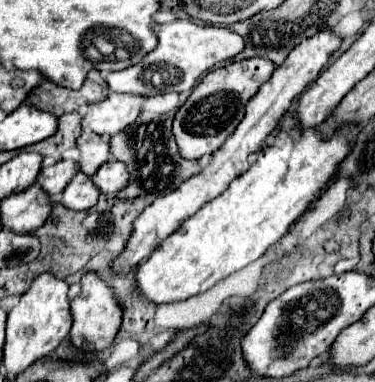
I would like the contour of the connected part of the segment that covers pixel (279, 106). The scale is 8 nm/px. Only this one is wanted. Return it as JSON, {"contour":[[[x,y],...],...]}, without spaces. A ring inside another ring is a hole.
{"contour":[[[325,29],[321,33],[317,33],[315,37],[299,43],[289,55],[287,61],[277,67],[271,75],[271,79],[261,85],[261,89],[255,93],[255,99],[251,99],[247,103],[245,109],[245,117],[243,121],[237,125],[237,129],[227,137],[227,141],[213,153],[211,161],[207,167],[203,167],[197,175],[193,175],[189,181],[183,181],[183,185],[179,185],[177,189],[173,189],[171,193],[159,197],[155,203],[151,203],[135,221],[133,225],[133,233],[127,241],[125,251],[113,261],[113,267],[121,273],[127,273],[133,265],[139,265],[143,259],[147,259],[155,247],[171,233],[175,233],[181,223],[195,215],[207,201],[215,199],[217,195],[221,195],[227,185],[239,177],[243,171],[249,169],[249,155],[257,153],[263,145],[263,141],[271,135],[271,131],[277,127],[279,119],[289,111],[291,103],[295,97],[299,97],[319,75],[319,71],[325,67],[325,63],[329,61],[331,53],[341,45],[341,41],[335,37],[333,29]]]}

